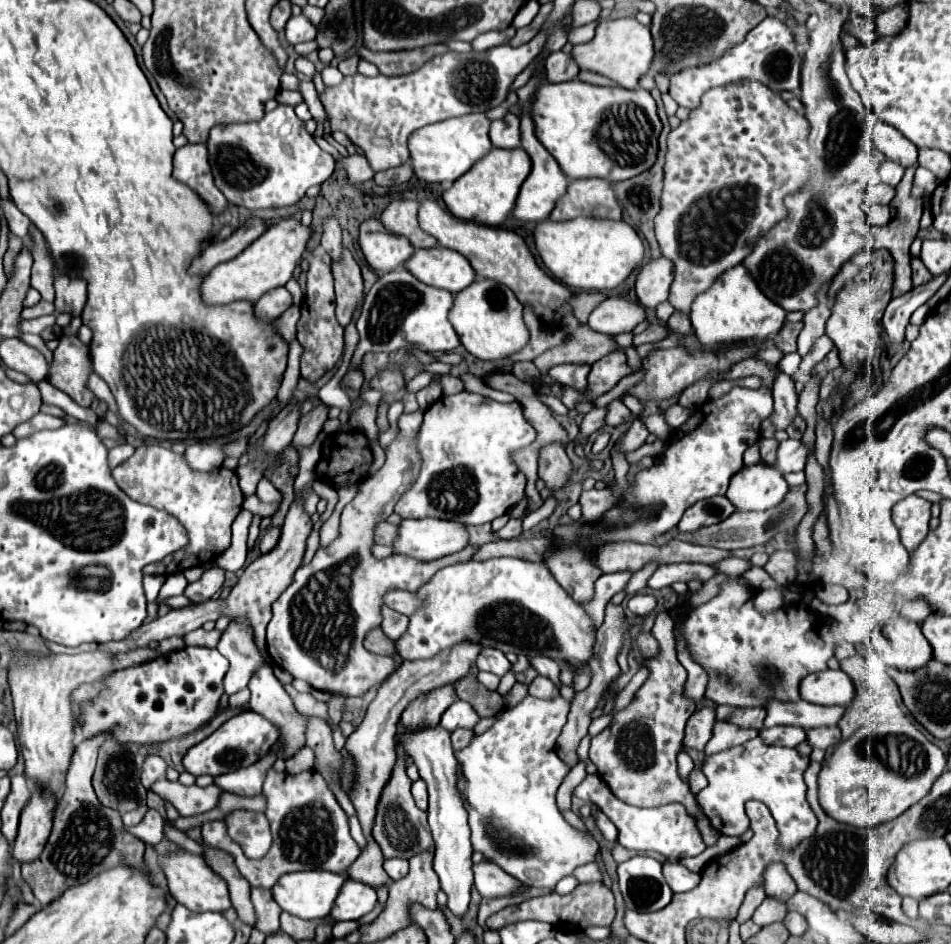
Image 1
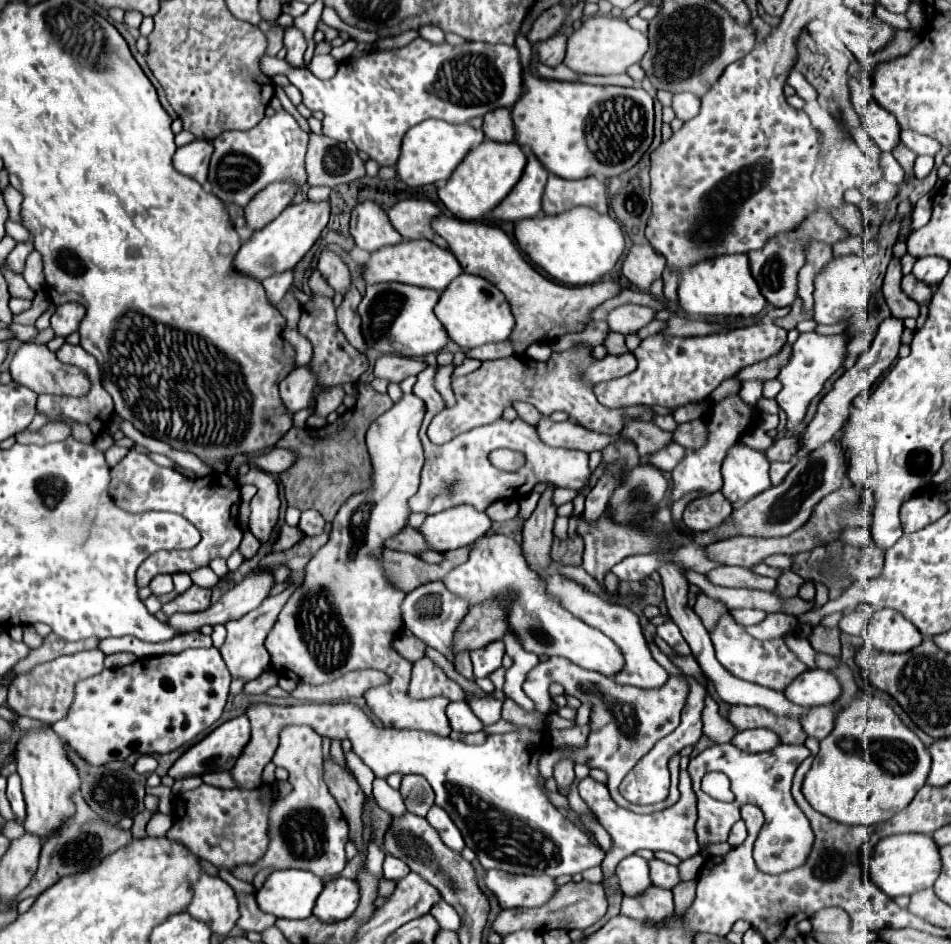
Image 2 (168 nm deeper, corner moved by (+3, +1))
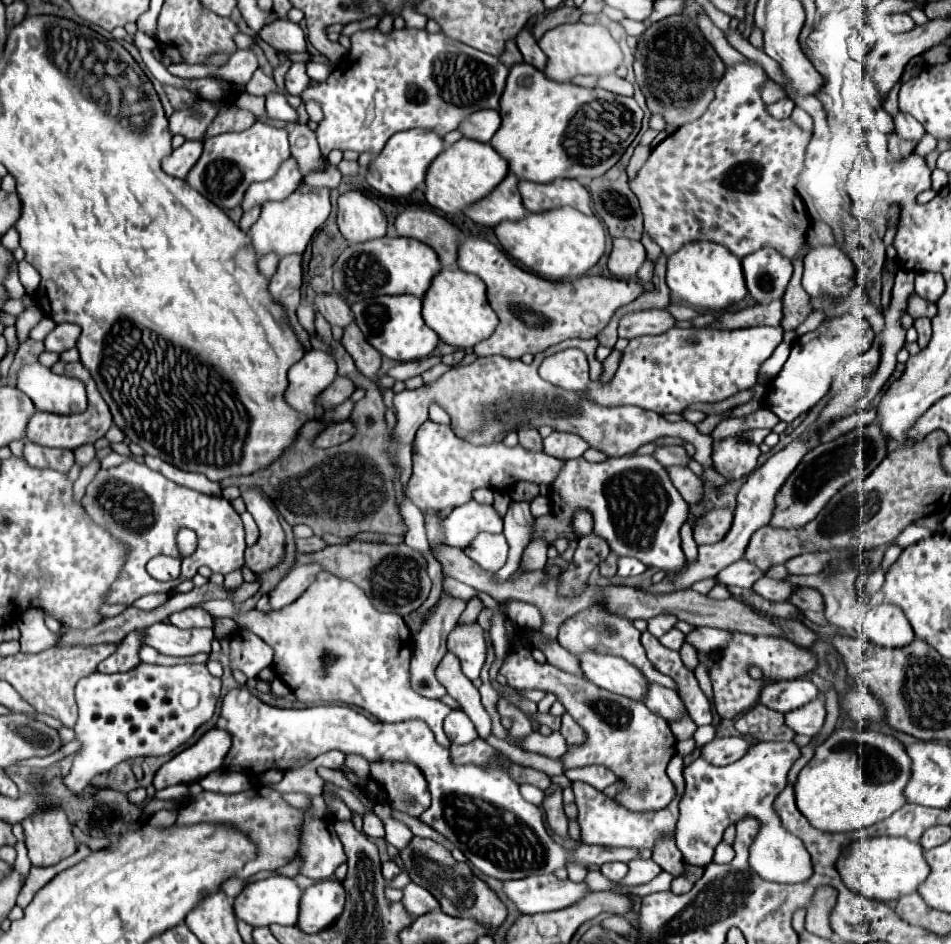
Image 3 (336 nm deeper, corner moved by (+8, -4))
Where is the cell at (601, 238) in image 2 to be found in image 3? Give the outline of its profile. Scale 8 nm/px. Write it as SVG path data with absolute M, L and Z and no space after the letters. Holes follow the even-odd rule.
M559 207L543 213L527 213L519 221L503 221L495 225L493 231L509 257L551 281L585 275L605 251L603 223L595 215L583 215L571 207Z

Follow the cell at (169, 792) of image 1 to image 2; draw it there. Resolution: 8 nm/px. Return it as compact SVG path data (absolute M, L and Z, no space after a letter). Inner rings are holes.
M202 784L196 790L184 792L180 794L180 798L176 800L176 824L168 830L166 838L172 842L180 842L184 844L194 856L200 856L208 862L212 862L214 866L224 866L232 872L232 868L238 862L256 862L268 848L268 804L262 804L258 800L260 792L244 792L240 788L216 788L216 786L208 786Z

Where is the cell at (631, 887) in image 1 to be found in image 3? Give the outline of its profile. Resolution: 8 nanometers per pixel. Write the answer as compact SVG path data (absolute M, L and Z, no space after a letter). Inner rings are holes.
M607 863L607 865L601 865L599 871L611 881L621 881L627 873L627 865L625 863Z

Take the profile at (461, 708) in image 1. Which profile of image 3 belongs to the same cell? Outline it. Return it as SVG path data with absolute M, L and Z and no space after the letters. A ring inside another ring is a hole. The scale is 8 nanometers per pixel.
M451 711L445 719L445 733L449 737L451 743L457 743L457 745L467 745L469 741L477 739L477 733L475 733L475 727L471 723L471 719L463 713L463 711Z

